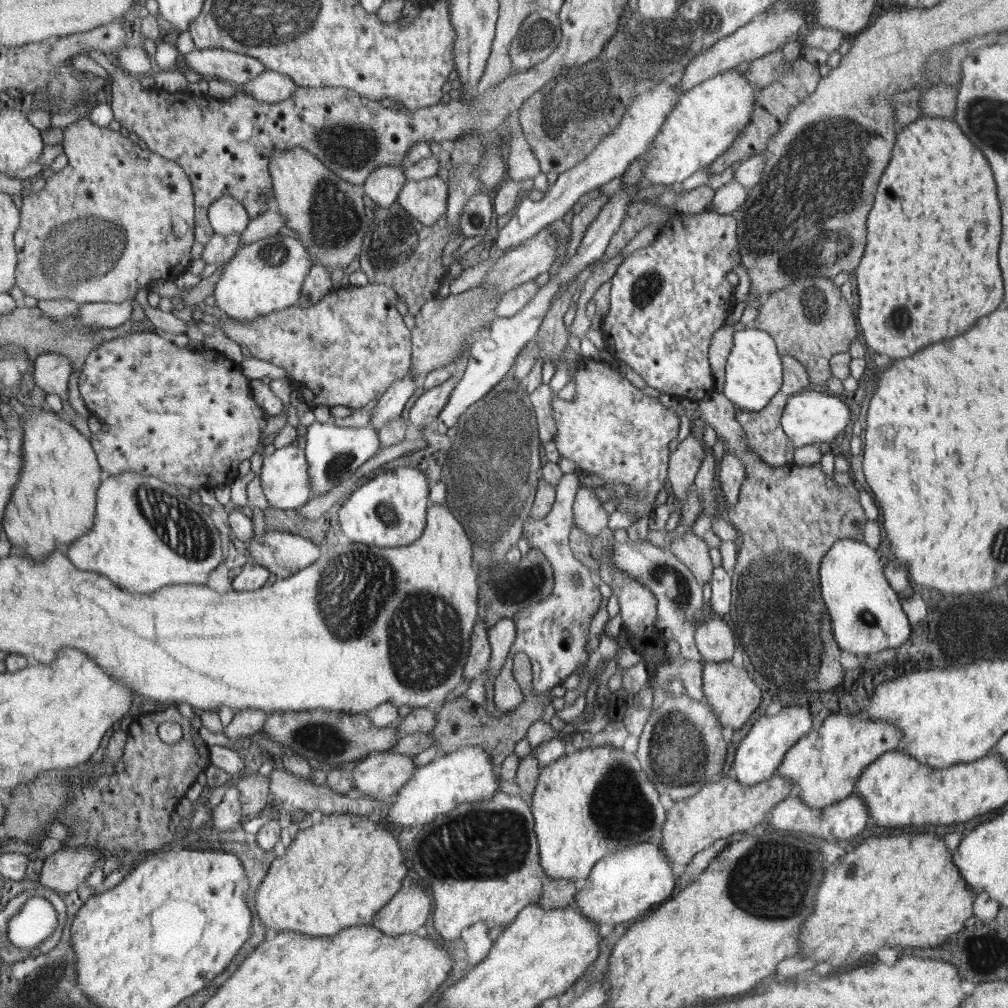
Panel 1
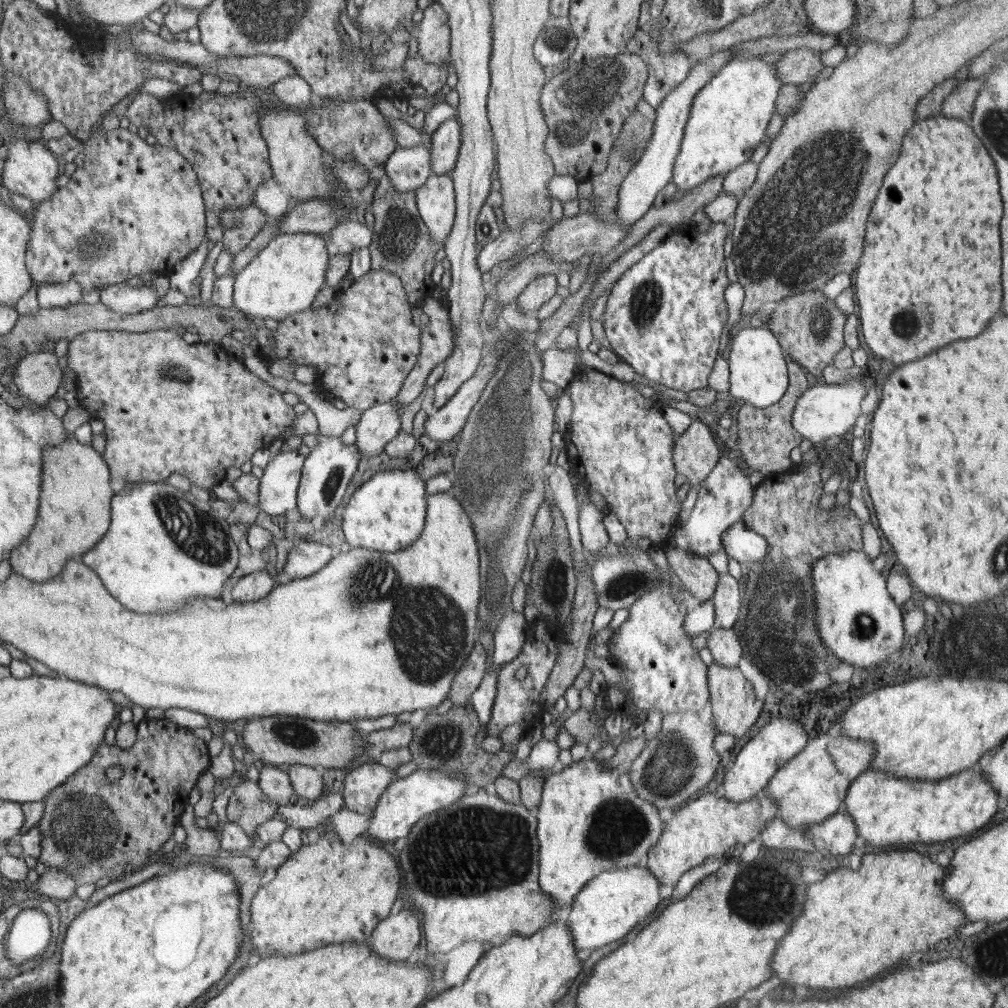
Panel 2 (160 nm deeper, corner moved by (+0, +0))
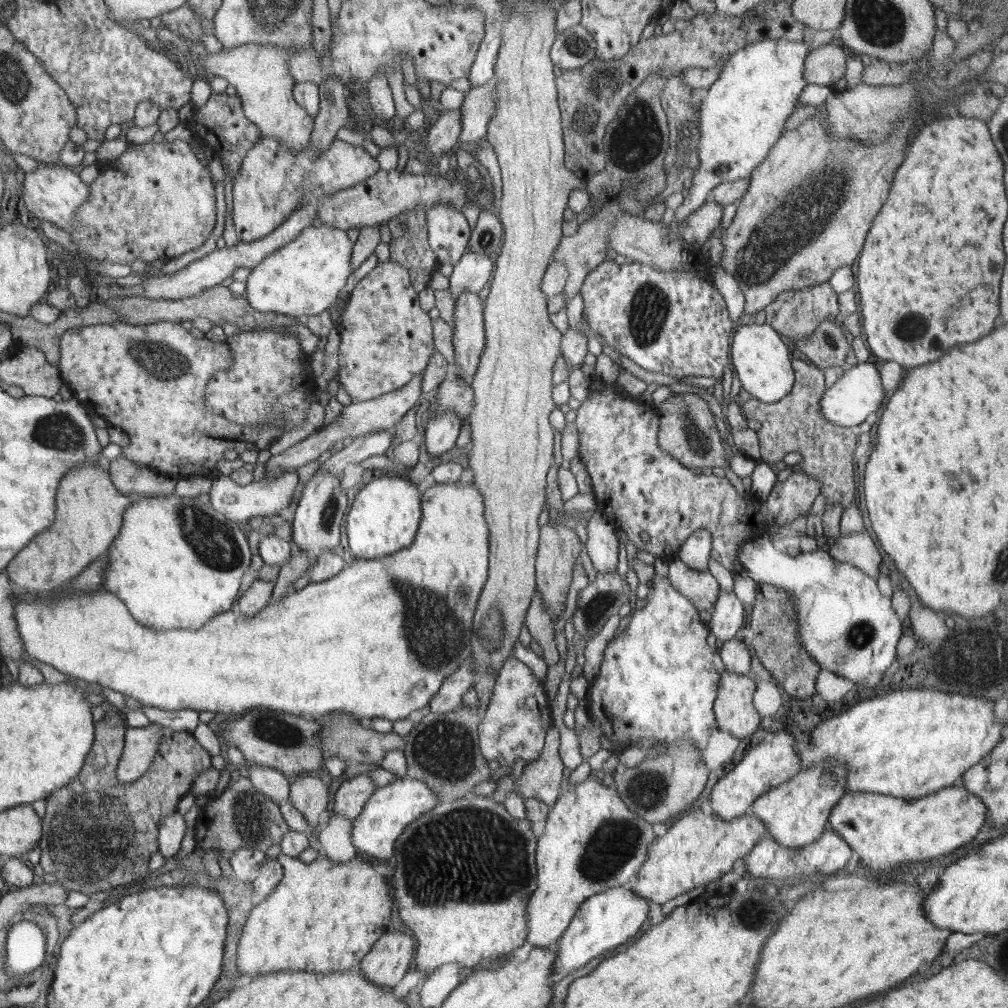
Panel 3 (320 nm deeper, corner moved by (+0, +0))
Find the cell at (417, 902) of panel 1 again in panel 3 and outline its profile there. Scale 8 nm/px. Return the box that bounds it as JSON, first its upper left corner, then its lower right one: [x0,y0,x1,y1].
[359,928,416,990]

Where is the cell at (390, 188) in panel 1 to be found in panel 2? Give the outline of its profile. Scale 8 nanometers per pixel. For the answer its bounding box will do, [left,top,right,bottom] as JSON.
[385,138,431,191]

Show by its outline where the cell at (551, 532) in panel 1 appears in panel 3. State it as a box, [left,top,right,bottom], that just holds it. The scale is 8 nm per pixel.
[478,656,552,767]

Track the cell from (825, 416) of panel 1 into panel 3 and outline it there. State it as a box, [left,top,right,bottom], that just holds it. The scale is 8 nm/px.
[821,363,884,427]

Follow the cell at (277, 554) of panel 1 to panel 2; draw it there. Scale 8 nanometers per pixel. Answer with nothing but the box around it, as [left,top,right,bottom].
[283,541,336,580]

